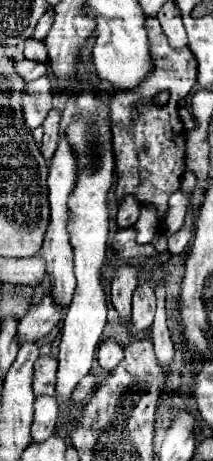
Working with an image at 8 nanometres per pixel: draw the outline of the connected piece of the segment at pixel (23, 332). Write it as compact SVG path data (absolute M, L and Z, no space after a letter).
M50 292L42 296L38 304L30 306L30 312L20 320L18 324L18 344L38 342L44 338L50 330L54 330L62 320L62 308L56 308L56 304L50 298Z

